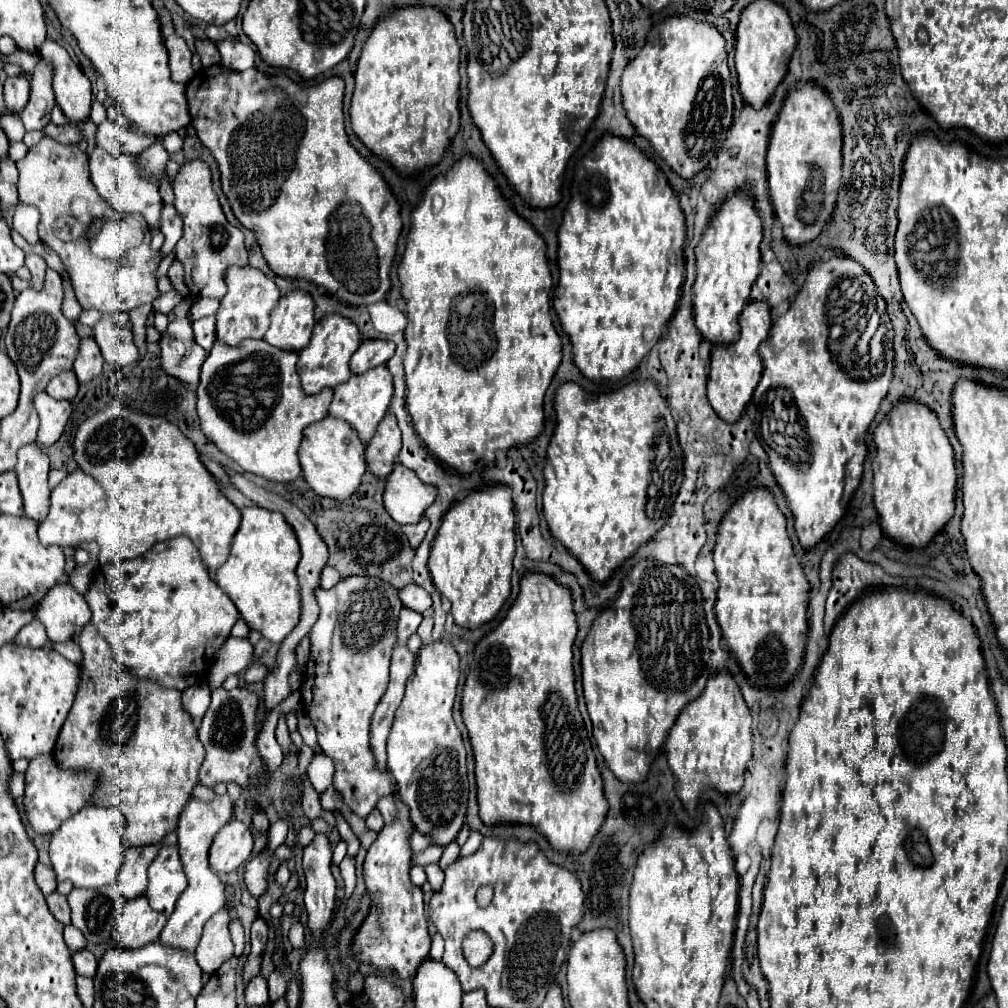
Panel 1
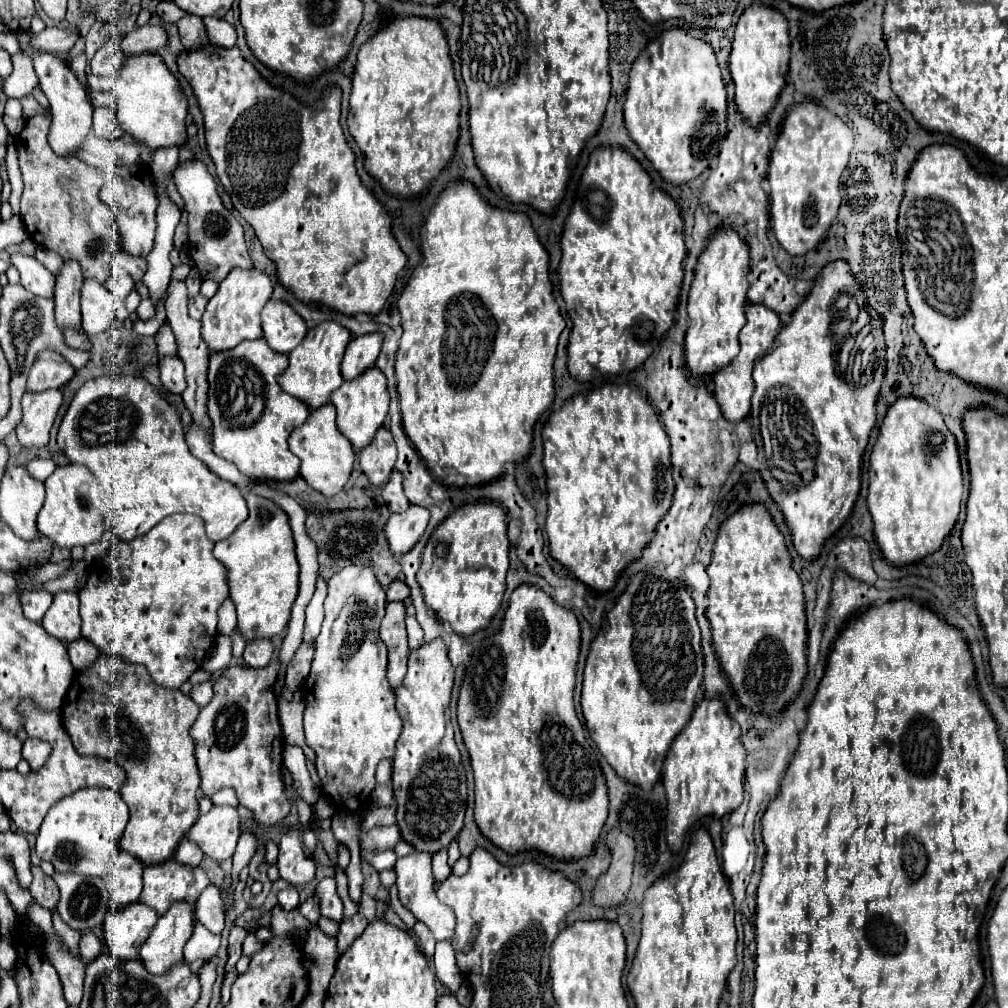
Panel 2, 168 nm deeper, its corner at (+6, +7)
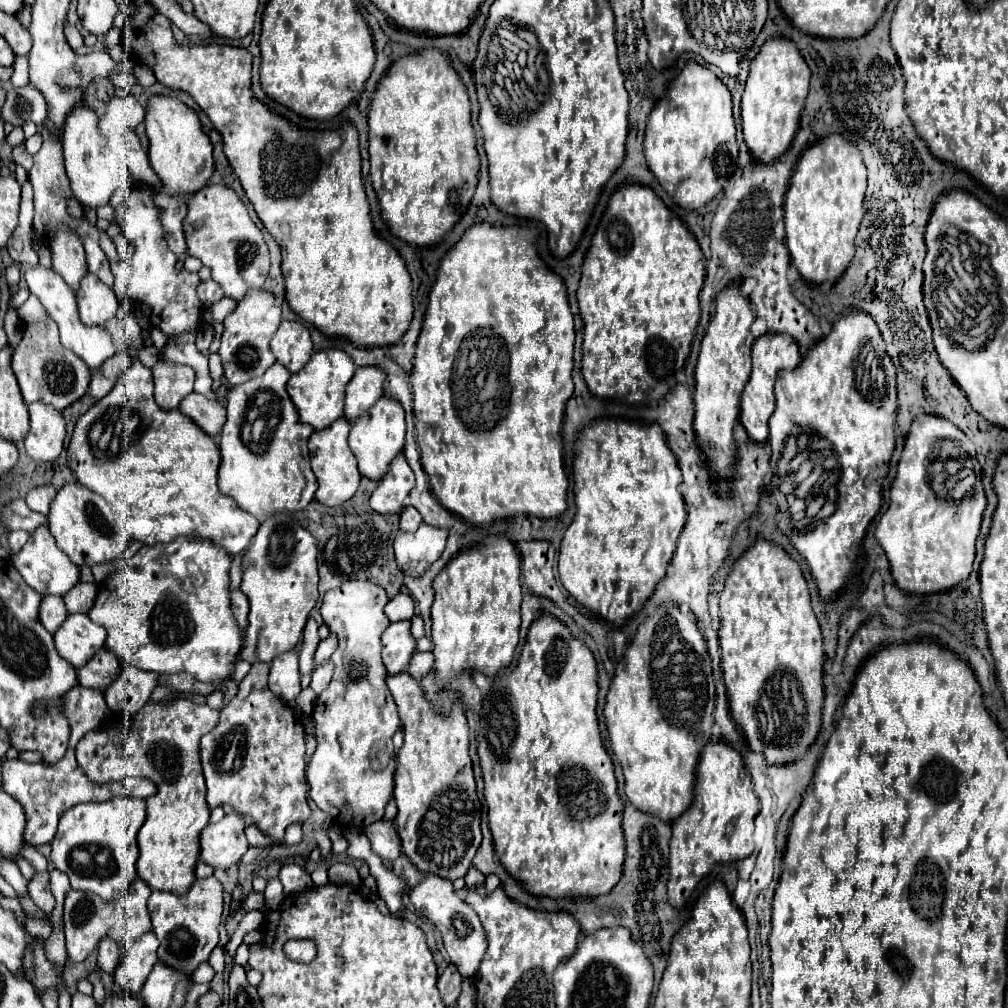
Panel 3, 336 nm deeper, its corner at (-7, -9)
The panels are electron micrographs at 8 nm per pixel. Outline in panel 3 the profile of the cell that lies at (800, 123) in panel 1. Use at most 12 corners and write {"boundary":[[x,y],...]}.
{"boundary":[[842,136],[808,146],[784,200],[800,276],[838,282],[866,212]]}

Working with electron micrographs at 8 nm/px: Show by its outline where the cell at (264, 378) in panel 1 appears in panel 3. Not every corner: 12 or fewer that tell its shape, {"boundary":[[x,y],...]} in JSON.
{"boundary":[[282,364],[228,390],[218,484],[258,520],[316,476]]}

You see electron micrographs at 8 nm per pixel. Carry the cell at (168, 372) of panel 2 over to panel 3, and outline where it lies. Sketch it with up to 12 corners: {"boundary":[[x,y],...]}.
{"boundary":[[192,392],[180,408],[208,436],[226,422],[224,400]]}

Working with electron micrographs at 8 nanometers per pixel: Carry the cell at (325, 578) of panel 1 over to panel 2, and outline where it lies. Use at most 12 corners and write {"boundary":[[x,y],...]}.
{"boundary":[[317,578],[307,606],[305,642],[315,642],[323,622],[325,578]]}

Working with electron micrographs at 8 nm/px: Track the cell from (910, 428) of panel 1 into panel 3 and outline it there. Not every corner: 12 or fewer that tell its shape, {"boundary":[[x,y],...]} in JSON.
{"boundary":[[918,416],[876,538],[904,594],[970,576],[984,488],[950,504],[928,484],[938,440]]}

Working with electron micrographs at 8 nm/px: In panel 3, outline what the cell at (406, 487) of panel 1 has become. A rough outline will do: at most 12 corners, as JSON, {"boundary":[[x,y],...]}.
{"boundary":[[414,506],[400,514],[400,530],[414,532],[422,524],[422,516]]}

